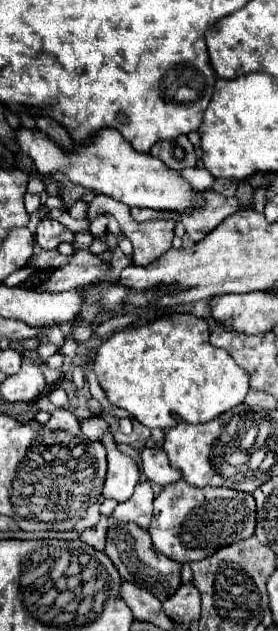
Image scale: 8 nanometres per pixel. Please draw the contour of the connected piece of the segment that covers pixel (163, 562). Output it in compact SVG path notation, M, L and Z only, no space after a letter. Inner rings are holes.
M120 521L120 543L106 543L106 555L112 559L122 579L136 583L138 587L154 593L158 599L168 599L180 587L180 563L158 553L150 541L148 531L136 527L136 523Z

